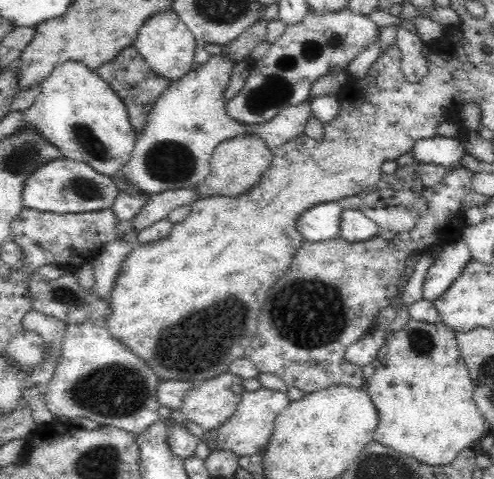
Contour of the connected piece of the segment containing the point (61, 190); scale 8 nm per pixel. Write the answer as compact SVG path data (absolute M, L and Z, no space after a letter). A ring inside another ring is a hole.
M64 157L38 167L25 179L23 188L24 208L60 215L111 209L120 193L112 177L100 175L87 163Z

